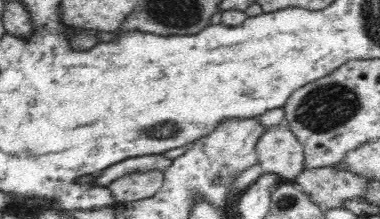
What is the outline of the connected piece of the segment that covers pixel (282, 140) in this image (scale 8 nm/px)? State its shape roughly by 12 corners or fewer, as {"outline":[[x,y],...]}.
{"outline":[[287,127],[259,138],[258,164],[295,181],[305,169],[304,147]]}

